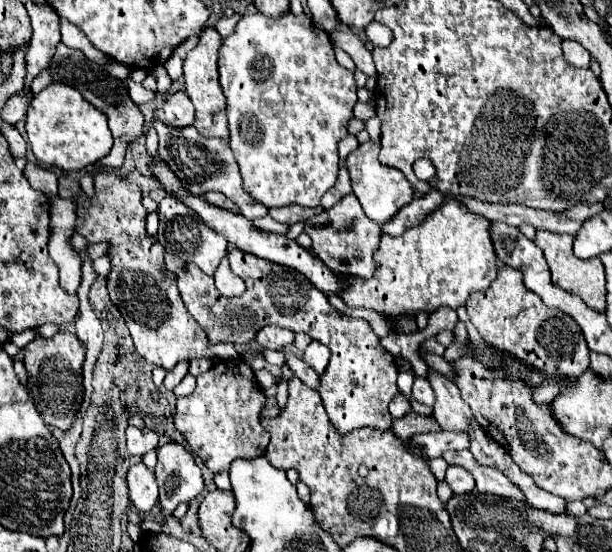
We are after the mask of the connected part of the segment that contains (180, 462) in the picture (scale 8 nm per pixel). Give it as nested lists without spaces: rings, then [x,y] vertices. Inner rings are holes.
[[[179,443],[159,447],[157,457],[155,477],[159,485],[159,503],[165,513],[173,513],[181,501],[191,501],[201,493],[203,477],[193,455]]]

